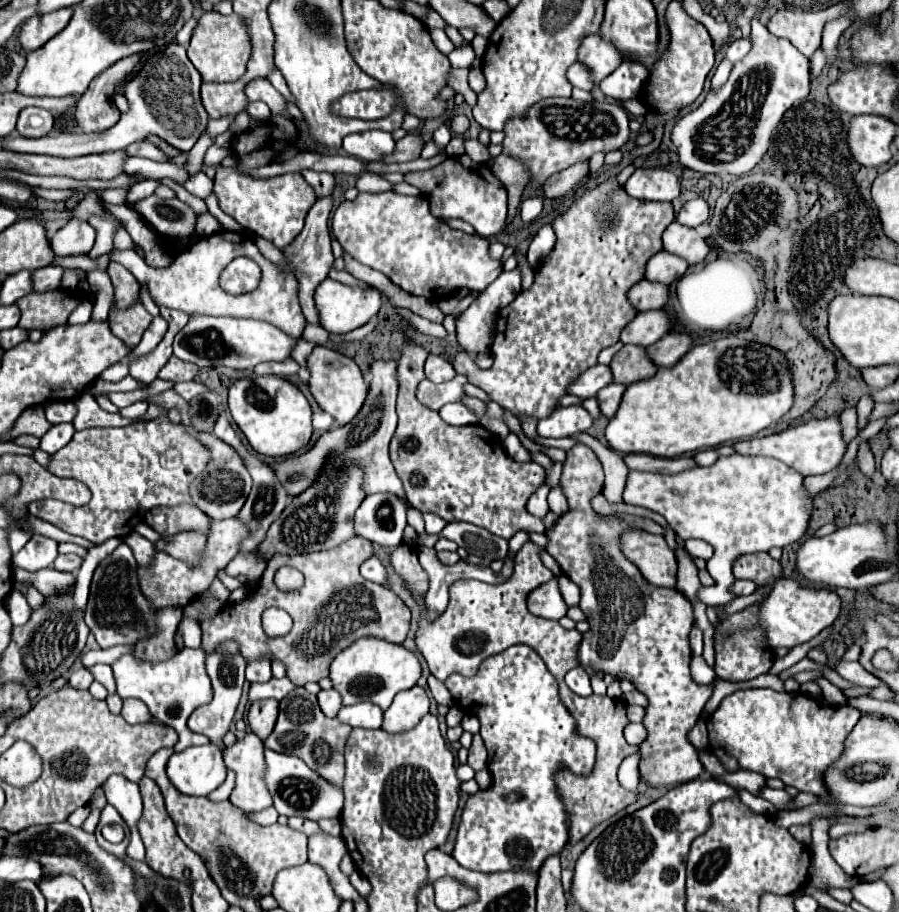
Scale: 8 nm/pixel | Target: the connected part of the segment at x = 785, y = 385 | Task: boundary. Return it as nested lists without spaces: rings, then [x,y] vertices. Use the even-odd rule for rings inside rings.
[[[727,335],[727,337],[721,337],[717,341],[709,341],[705,345],[697,345],[693,349],[689,349],[689,353],[685,353],[685,357],[681,357],[681,361],[677,365],[673,365],[669,369],[661,367],[651,379],[637,381],[633,385],[629,385],[623,393],[623,399],[621,399],[621,405],[619,405],[615,417],[605,427],[605,439],[607,439],[611,449],[615,449],[617,453],[623,453],[623,455],[627,455],[627,453],[649,453],[649,455],[657,455],[657,457],[679,457],[683,453],[713,449],[713,447],[719,447],[721,443],[727,443],[727,441],[735,443],[735,441],[753,437],[761,429],[775,425],[791,409],[791,405],[793,405],[793,383],[791,383],[791,373],[789,373],[789,367],[787,367],[787,361],[785,361],[783,353],[773,349],[773,347],[761,345],[761,343],[751,343],[751,341],[739,339],[737,335]]]

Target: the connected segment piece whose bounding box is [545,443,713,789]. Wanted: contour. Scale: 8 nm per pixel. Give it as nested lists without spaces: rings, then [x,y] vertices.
[[[577,443],[575,447],[567,451],[567,459],[563,463],[559,485],[571,505],[571,511],[561,515],[557,523],[545,533],[549,537],[549,545],[545,549],[561,565],[561,571],[571,581],[575,581],[577,587],[581,589],[579,607],[587,615],[591,629],[583,635],[577,659],[581,665],[589,665],[597,669],[597,673],[603,673],[603,675],[609,673],[617,679],[627,679],[635,683],[635,687],[649,699],[647,715],[643,719],[643,725],[647,727],[649,737],[639,747],[639,753],[643,757],[643,763],[639,765],[641,775],[653,787],[667,787],[667,789],[677,783],[687,783],[689,779],[697,779],[699,775],[703,775],[703,765],[697,757],[697,749],[687,741],[687,733],[699,719],[703,705],[711,697],[713,687],[697,685],[689,673],[689,663],[691,663],[689,631],[693,627],[693,607],[681,591],[653,587],[639,573],[639,569],[631,561],[625,559],[625,555],[619,549],[617,537],[629,525],[623,525],[619,521],[603,521],[591,509],[589,499],[593,499],[603,489],[603,469],[601,469],[601,461],[587,445]]]

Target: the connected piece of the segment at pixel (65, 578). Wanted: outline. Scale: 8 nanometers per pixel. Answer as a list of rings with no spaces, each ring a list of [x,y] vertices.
[[[15,569],[13,577],[17,581],[35,585],[43,595],[57,595],[67,585],[73,587],[73,583],[75,583],[75,575],[73,573],[61,573],[61,571],[55,571],[55,569],[41,569],[41,571],[35,571],[35,573],[29,573],[29,571],[23,571],[23,569]]]

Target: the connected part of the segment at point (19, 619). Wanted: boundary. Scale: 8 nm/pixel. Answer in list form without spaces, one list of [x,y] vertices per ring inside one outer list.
[[[15,589],[7,597],[7,613],[9,613],[13,625],[25,625],[25,621],[31,615],[31,607],[29,607],[27,599]]]

